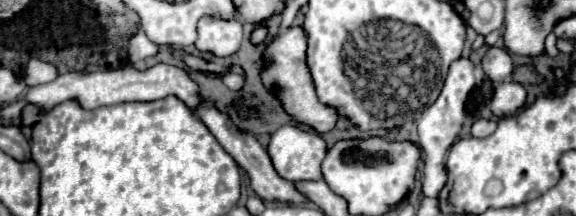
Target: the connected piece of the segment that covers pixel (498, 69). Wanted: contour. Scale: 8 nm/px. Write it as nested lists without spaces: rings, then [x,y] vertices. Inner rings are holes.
[[[488,48],[486,56],[482,58],[482,68],[492,82],[510,80],[512,70],[514,70],[512,58],[504,48]]]

